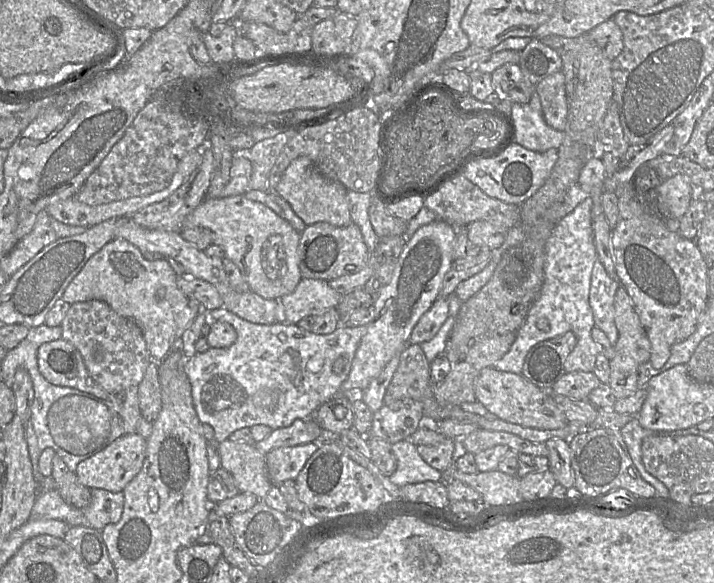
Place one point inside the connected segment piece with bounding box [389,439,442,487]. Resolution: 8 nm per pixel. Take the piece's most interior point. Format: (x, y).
(411, 469)

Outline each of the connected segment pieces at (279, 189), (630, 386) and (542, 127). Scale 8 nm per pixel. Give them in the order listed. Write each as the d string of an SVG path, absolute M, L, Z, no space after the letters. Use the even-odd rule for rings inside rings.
M300 156L290 163L276 187L276 194L291 206L307 226L326 222L336 227L346 227L353 223L346 187L323 176L306 156Z
M621 285L615 294L614 307L618 340L614 345L614 357L609 361L609 385L616 398L620 399L632 395L638 389L639 367L650 361L652 346L630 296Z
M535 91L528 103L512 104L509 116L513 123L514 142L524 148L545 152L561 146L564 132L555 130L546 123L540 98Z

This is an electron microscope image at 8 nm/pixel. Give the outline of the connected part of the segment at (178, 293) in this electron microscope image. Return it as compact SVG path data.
M114 238L94 254L65 289L62 299L70 305L89 300L107 303L120 316L133 320L142 330L151 358L162 361L170 351L179 346L183 332L201 311L200 303L185 295L176 284L178 275L165 259L147 260L142 251L123 238Z

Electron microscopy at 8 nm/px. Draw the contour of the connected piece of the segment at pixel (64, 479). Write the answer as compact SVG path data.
M58 454L52 459L51 477L54 480L54 489L66 504L84 508L90 503L90 489L79 483L76 473L68 469Z

